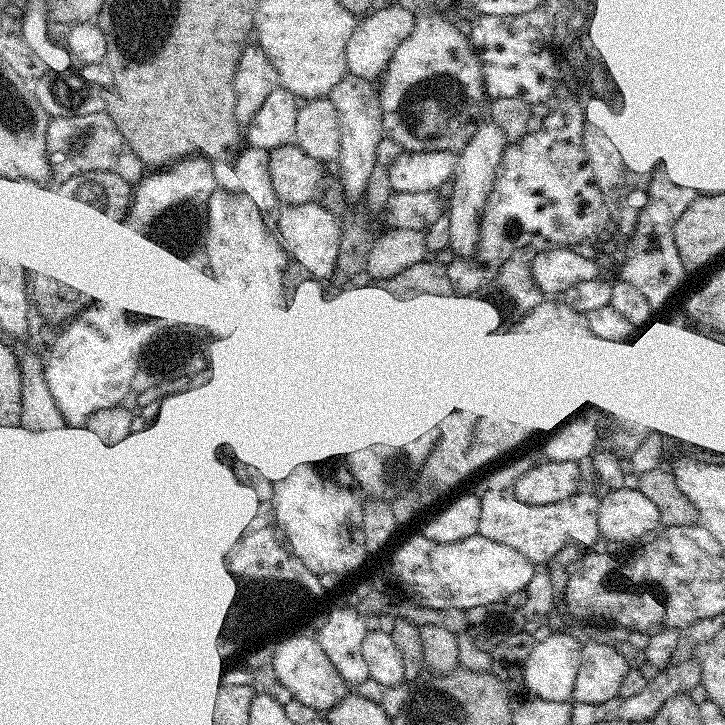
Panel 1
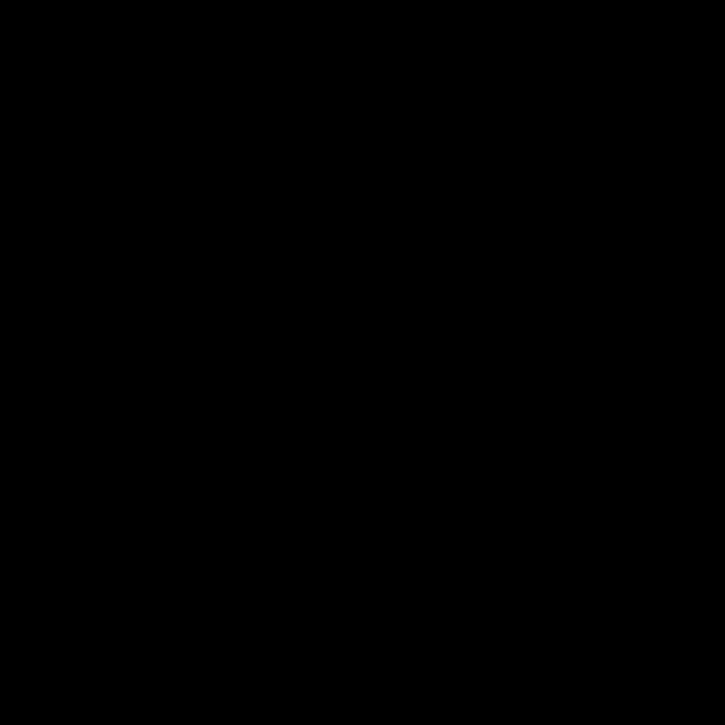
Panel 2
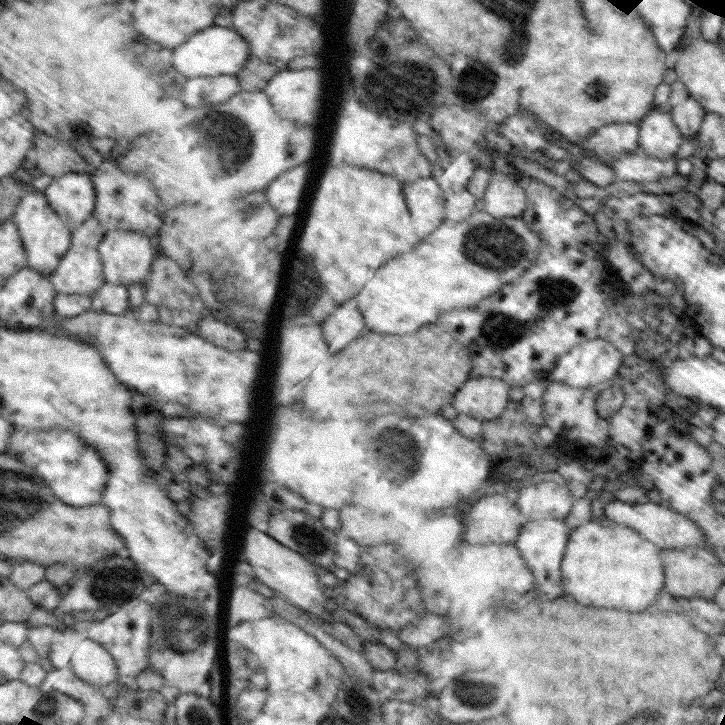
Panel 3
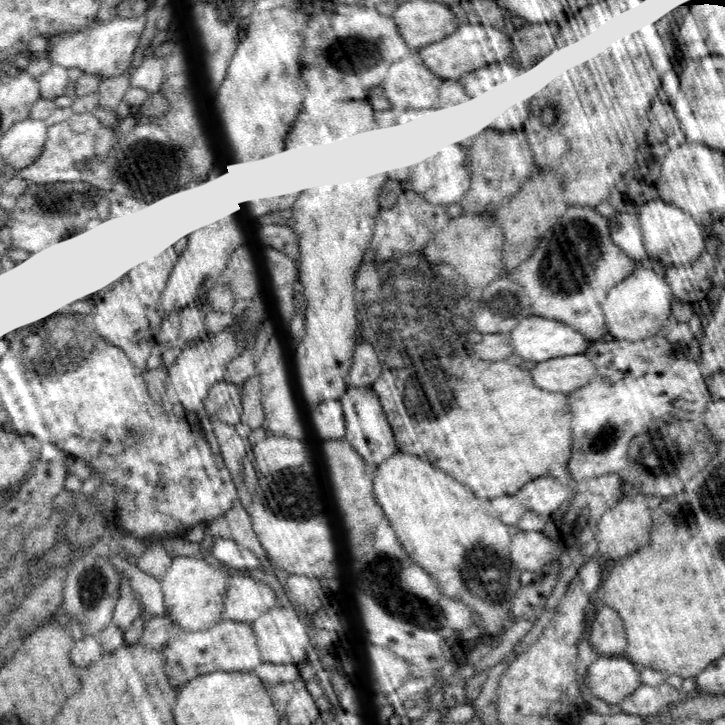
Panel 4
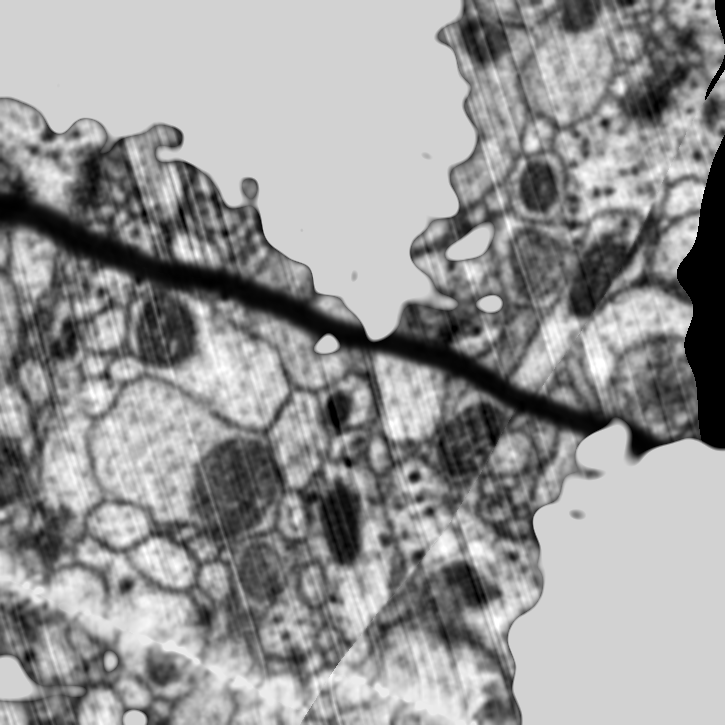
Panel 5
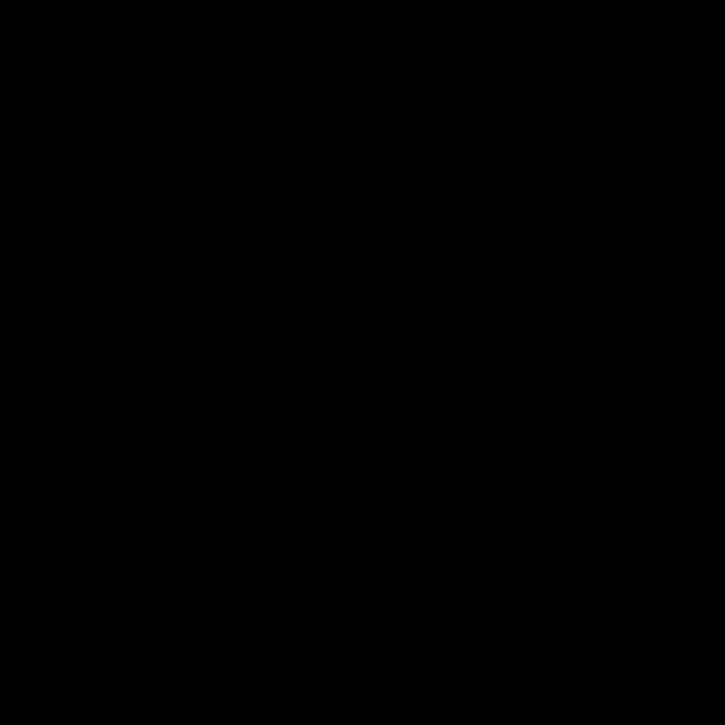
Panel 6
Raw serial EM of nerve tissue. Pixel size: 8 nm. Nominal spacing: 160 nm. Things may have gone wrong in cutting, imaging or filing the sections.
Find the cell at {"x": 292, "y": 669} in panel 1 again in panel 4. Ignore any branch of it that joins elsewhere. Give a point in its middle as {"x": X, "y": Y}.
{"x": 470, "y": 48}

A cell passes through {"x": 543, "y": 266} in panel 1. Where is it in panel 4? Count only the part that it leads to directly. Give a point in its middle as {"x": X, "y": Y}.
{"x": 531, "y": 550}

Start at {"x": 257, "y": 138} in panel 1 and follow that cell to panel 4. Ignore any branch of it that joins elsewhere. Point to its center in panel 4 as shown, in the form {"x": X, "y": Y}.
{"x": 228, "y": 646}

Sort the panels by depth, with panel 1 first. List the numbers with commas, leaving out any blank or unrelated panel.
1, 5, 3, 4

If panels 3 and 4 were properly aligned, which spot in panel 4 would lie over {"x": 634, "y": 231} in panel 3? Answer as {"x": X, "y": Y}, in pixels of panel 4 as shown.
{"x": 517, "y": 676}

